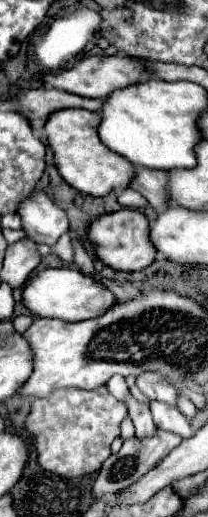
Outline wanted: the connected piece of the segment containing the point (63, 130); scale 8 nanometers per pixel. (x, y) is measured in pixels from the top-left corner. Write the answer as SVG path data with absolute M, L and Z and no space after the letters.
M60 109L50 113L44 131L46 131L48 145L54 153L56 169L62 175L62 179L70 187L82 193L102 197L118 187L126 187L126 181L130 181L130 169L134 165L124 157L118 157L118 153L110 151L106 145L102 145L96 127L98 127L98 115L94 111Z

